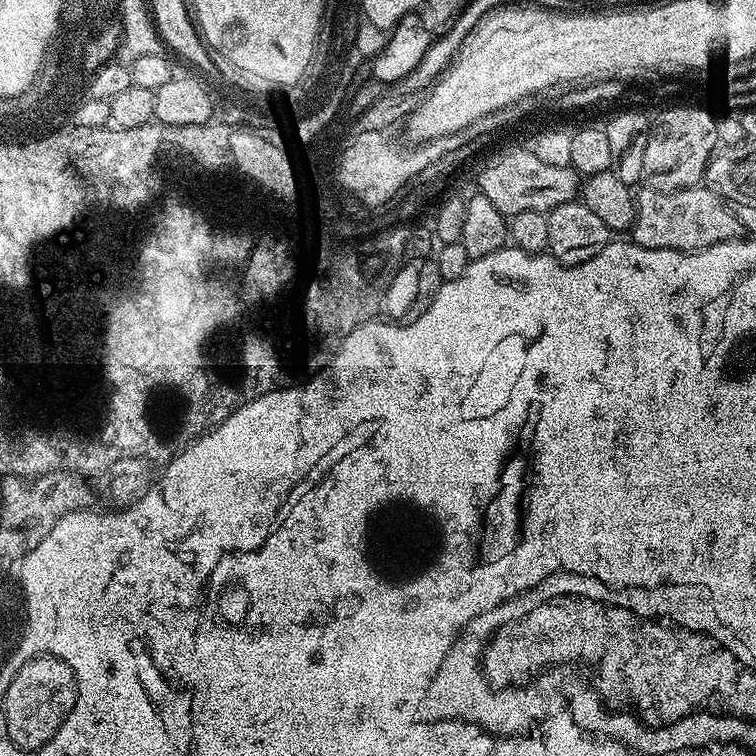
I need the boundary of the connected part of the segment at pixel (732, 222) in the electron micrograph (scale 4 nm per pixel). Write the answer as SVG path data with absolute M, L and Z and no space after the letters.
M647 186L640 190L634 196L636 218L630 229L630 239L638 246L697 252L741 235L740 219L714 190L706 186L683 188L677 192L658 192Z

